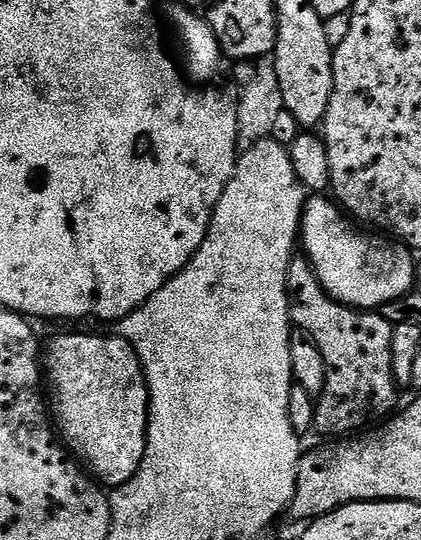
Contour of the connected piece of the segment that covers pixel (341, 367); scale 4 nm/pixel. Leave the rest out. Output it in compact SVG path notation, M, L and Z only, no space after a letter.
M292 258L287 270L291 321L321 349L327 370L325 389L317 396L314 430L335 435L331 437L351 437L372 425L382 424L396 410L393 324L374 310L359 310L339 303L322 287L310 260L299 258Z

